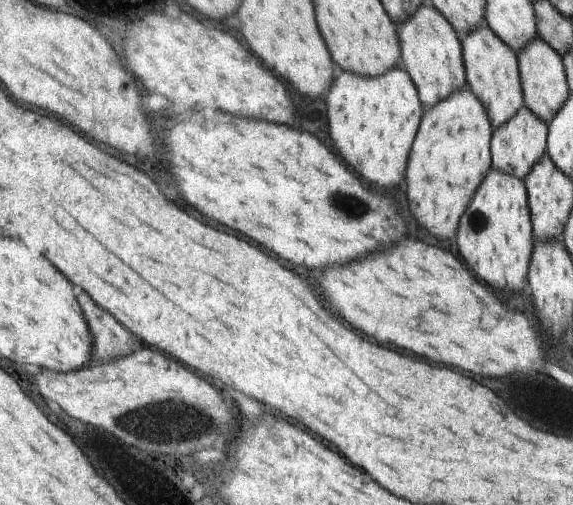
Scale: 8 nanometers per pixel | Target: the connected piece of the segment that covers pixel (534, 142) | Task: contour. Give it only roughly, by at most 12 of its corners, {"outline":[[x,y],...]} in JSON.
{"outline":[[524,107],[492,139],[492,167],[525,181],[547,123]]}

